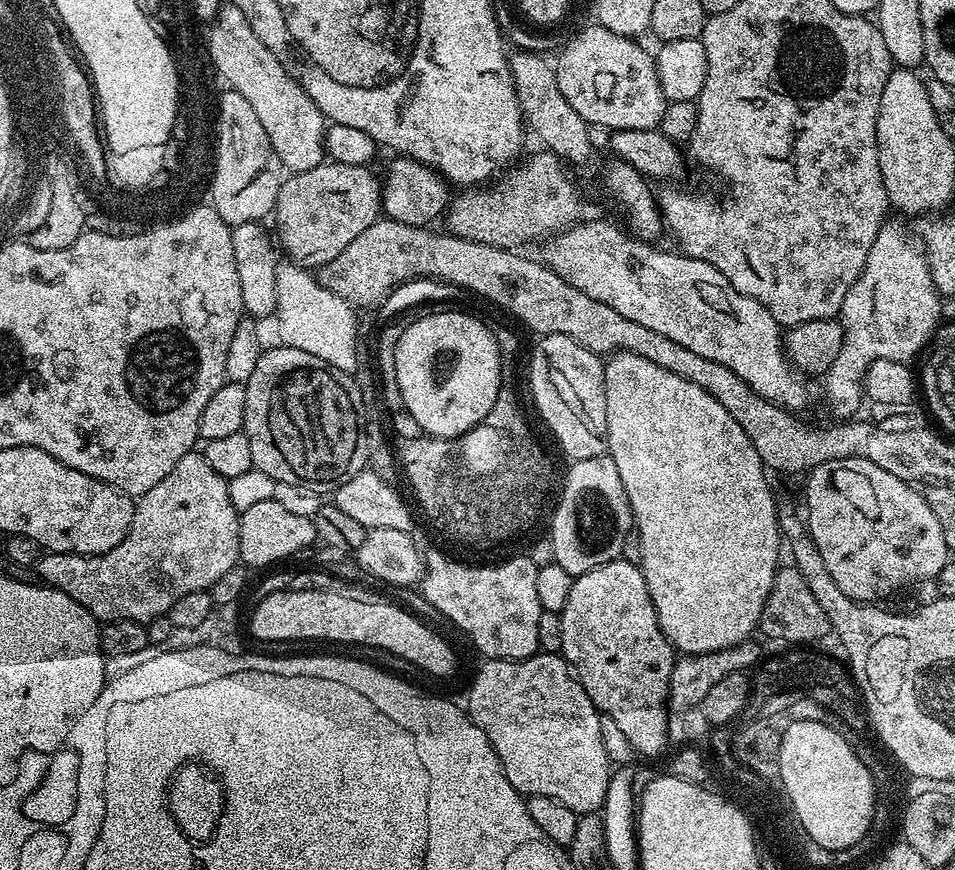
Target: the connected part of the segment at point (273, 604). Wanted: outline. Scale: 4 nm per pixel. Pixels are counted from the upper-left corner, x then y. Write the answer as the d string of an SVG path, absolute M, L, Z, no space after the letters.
M272 592L256 604L252 612L252 632L260 640L337 640L340 644L369 644L384 652L401 656L408 664L429 672L432 676L448 676L456 668L452 648L432 628L427 628L416 616L411 616L396 604L379 604L376 600L356 600L355 595L343 596L333 592Z

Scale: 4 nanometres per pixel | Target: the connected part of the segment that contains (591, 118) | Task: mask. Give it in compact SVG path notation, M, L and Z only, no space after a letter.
M593 23L591 27L582 29L561 50L560 57L554 60L558 89L562 90L563 97L574 106L589 126L597 124L598 127L608 128L612 132L659 129L660 119L669 101L662 94L655 59L633 37L614 34L614 30L606 30L597 23Z

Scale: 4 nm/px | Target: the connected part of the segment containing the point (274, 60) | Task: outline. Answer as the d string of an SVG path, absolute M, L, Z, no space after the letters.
M225 3L212 26L210 56L214 65L228 75L233 91L242 94L242 98L254 106L254 114L258 114L258 122L262 122L262 130L266 130L266 138L270 138L270 146L274 146L274 154L278 154L280 163L289 173L305 172L325 163L324 115L310 94L306 94L300 83L284 69L282 62L278 62L278 58L262 46L262 38L250 30L246 14L242 14L238 6Z

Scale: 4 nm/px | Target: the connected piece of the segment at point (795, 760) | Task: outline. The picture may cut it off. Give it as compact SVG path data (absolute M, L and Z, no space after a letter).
M794 722L782 737L780 764L782 782L793 812L818 846L828 851L844 851L866 835L875 814L876 788L867 766L859 760L842 733L835 732L822 722Z

